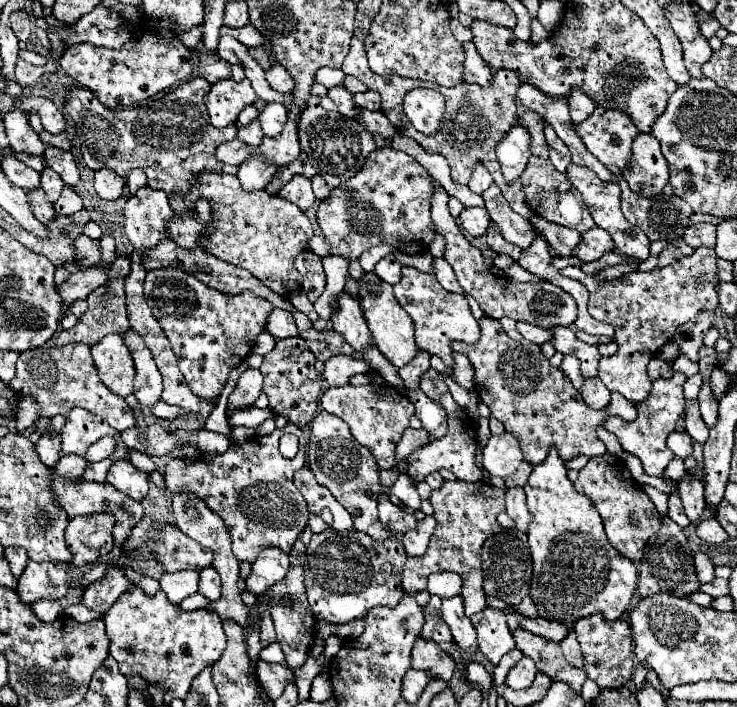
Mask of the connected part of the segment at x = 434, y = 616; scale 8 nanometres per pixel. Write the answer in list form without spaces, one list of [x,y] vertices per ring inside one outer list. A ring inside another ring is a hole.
[[[431,596],[429,604],[425,606],[425,626],[421,630],[421,634],[425,634],[429,640],[435,640],[445,652],[455,652],[453,648],[453,636],[449,626],[445,624],[445,620],[441,618],[441,598]]]

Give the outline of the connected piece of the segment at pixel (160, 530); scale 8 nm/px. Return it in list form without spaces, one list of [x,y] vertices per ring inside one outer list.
[[[145,516],[131,532],[131,536],[123,542],[121,552],[125,556],[131,554],[143,554],[147,558],[153,558],[155,562],[159,562],[167,572],[177,572],[177,570],[195,570],[199,572],[205,566],[211,566],[213,562],[213,552],[209,548],[203,548],[201,544],[197,544],[195,540],[191,540],[189,536],[185,536],[175,524],[157,524],[153,522],[153,518]]]

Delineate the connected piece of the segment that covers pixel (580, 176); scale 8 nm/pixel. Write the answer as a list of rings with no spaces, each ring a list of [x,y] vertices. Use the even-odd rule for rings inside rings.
[[[573,162],[567,166],[567,178],[581,192],[581,196],[583,196],[583,200],[585,200],[585,204],[587,204],[587,208],[589,208],[593,220],[595,220],[595,224],[601,226],[601,228],[605,228],[611,234],[611,238],[615,240],[615,252],[627,254],[627,256],[635,256],[639,260],[645,260],[649,256],[649,244],[651,242],[645,236],[645,232],[641,232],[631,222],[627,222],[625,216],[621,214],[621,208],[619,208],[621,188],[617,184],[613,184],[613,182],[599,180],[597,174],[591,168],[579,166],[579,164],[573,164]]]

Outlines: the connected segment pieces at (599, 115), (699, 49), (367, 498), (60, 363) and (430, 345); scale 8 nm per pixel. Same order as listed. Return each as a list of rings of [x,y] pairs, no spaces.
[[[595,106],[595,112],[583,124],[577,124],[575,130],[579,132],[579,136],[585,142],[587,150],[593,156],[597,156],[607,166],[607,170],[611,174],[615,174],[617,178],[623,178],[623,172],[631,164],[631,156],[633,156],[631,142],[639,134],[639,130],[635,128],[635,124],[631,120],[631,116],[627,112],[621,112],[621,110],[607,110],[603,106]]]
[[[671,4],[669,12],[665,10],[665,16],[681,40],[685,68],[689,70],[689,74],[693,78],[701,80],[705,76],[701,72],[701,68],[711,58],[713,50],[711,50],[709,42],[701,36],[699,24],[697,24],[697,20],[693,20],[693,10],[687,4]]]
[[[321,410],[315,416],[315,420],[311,422],[311,436],[307,446],[307,466],[315,474],[317,482],[329,488],[331,494],[337,498],[337,502],[345,506],[345,510],[353,518],[355,530],[361,530],[379,542],[389,538],[389,530],[381,524],[377,516],[377,496],[389,492],[385,492],[385,488],[379,486],[379,468],[369,448],[353,440],[349,426],[341,418],[325,410]]]
[[[69,344],[63,348],[33,348],[29,352],[21,352],[17,360],[17,374],[9,382],[9,388],[21,396],[37,396],[41,404],[41,416],[53,418],[57,414],[67,414],[79,406],[101,416],[119,432],[135,426],[133,410],[127,406],[125,398],[115,396],[109,388],[105,388],[105,384],[101,384],[91,350],[85,344]]]
[[[403,268],[403,278],[399,284],[393,286],[395,298],[401,304],[401,308],[413,318],[415,324],[415,342],[419,350],[425,350],[429,354],[439,356],[447,368],[453,368],[453,342],[465,342],[465,344],[477,344],[479,324],[473,318],[469,304],[465,296],[447,292],[435,278],[435,274],[425,274],[417,268]]]

